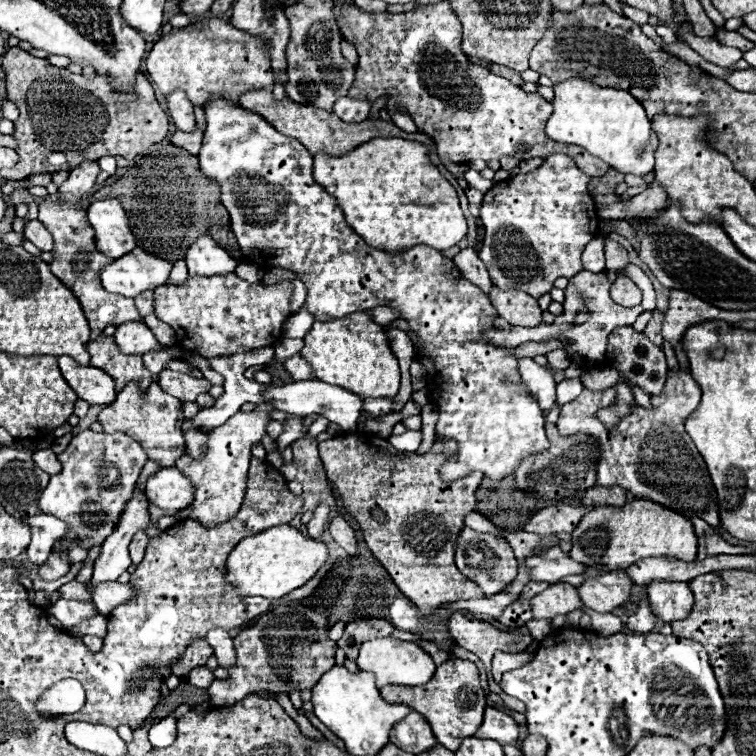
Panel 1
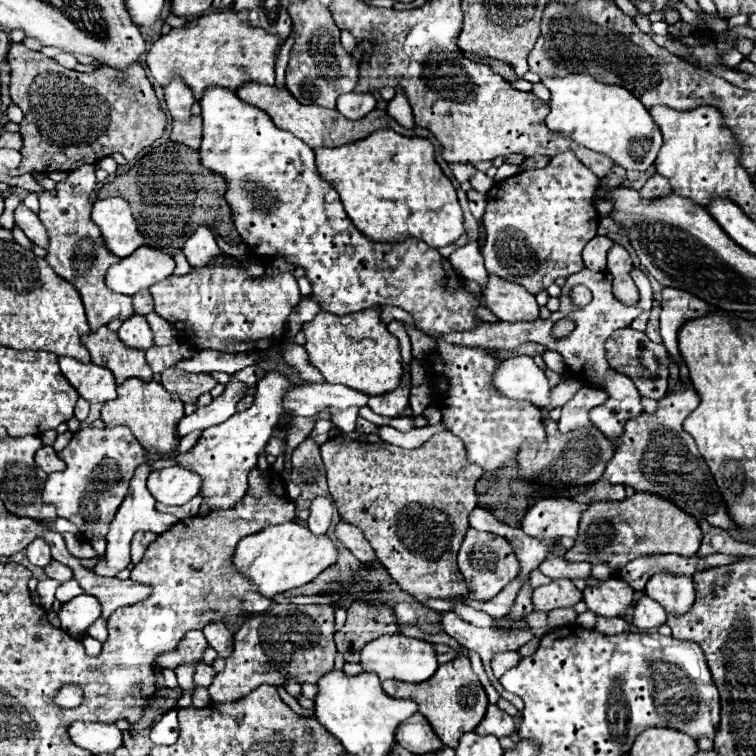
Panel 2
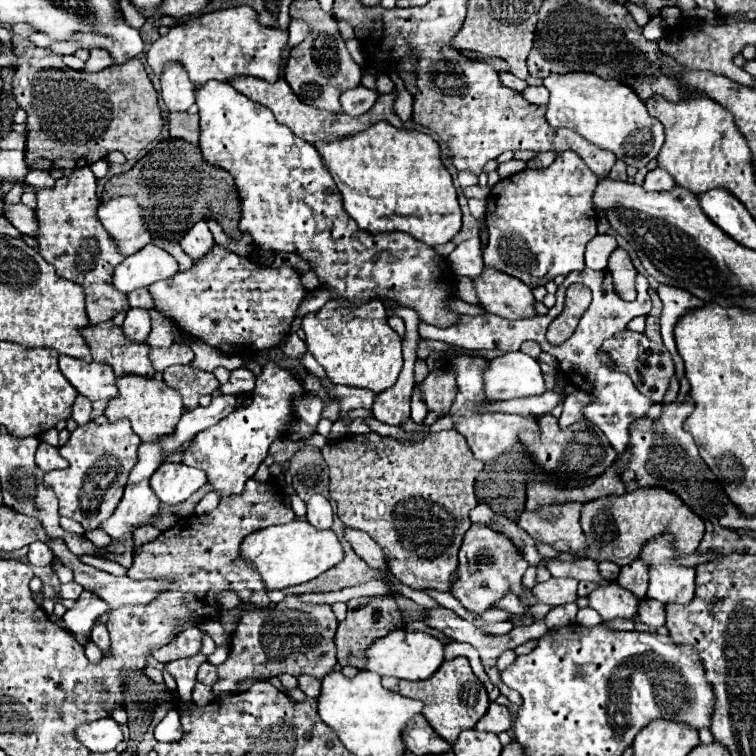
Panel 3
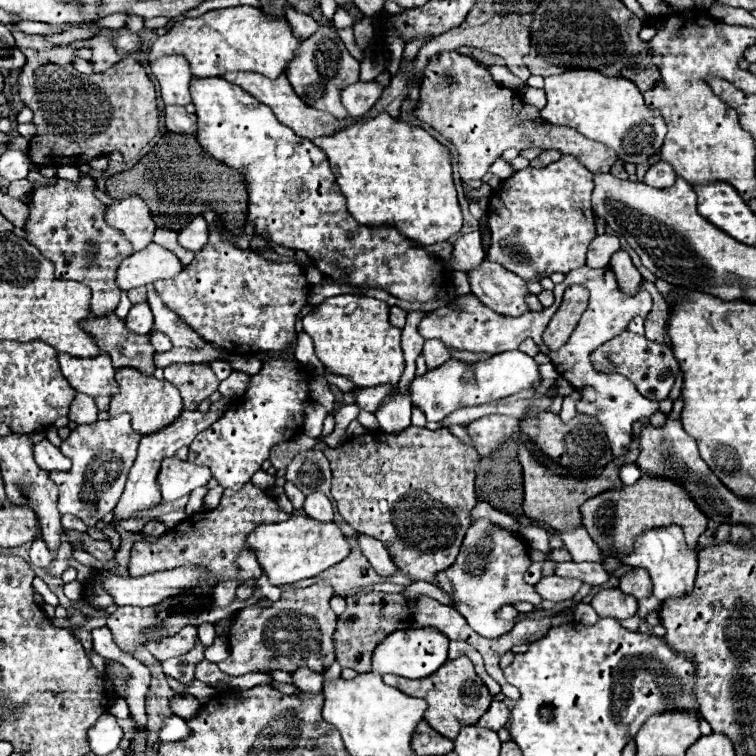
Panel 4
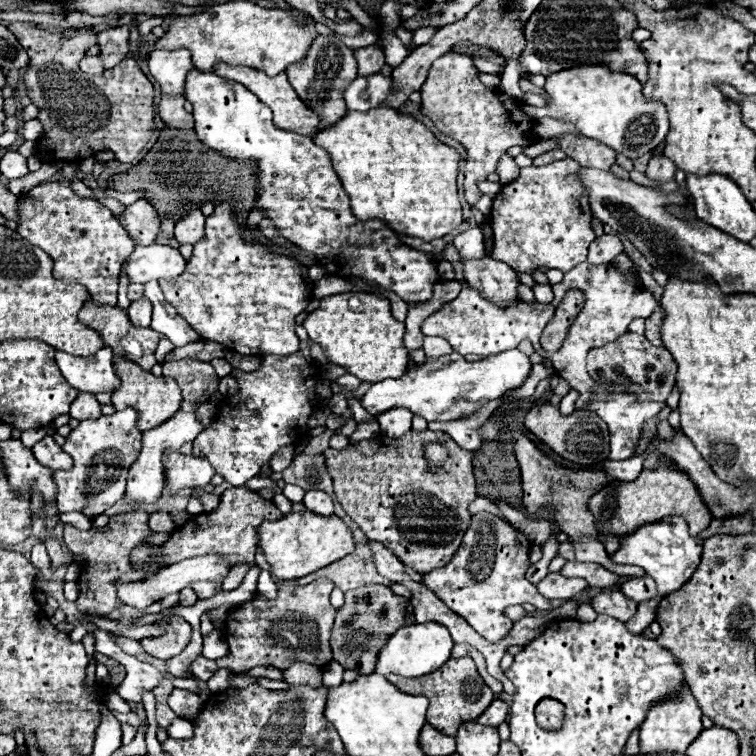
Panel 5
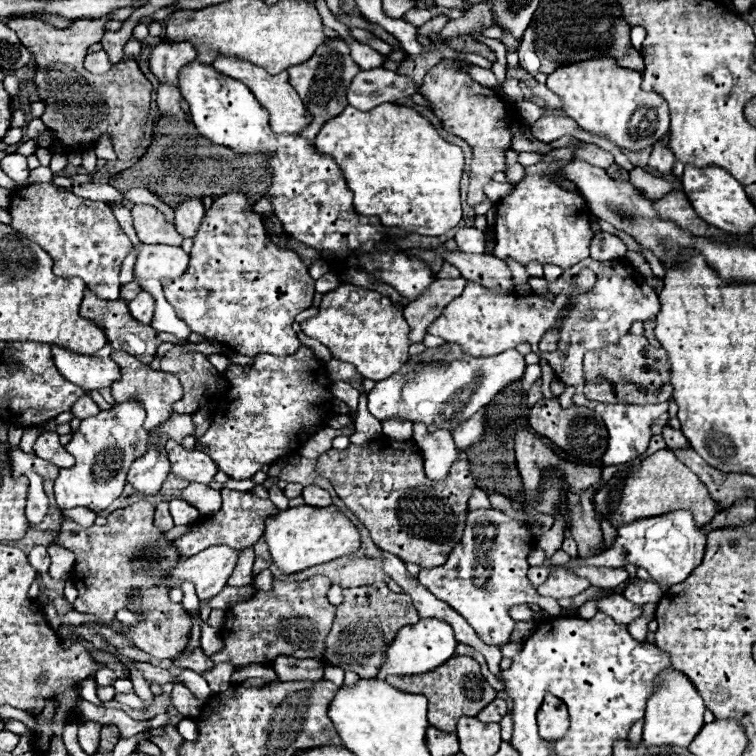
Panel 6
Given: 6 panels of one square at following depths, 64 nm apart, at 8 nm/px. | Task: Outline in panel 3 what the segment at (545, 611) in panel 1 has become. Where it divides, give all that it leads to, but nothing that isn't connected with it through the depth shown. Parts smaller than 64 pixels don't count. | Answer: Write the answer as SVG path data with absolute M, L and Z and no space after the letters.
M550 578L546 582L538 582L532 588L536 602L550 604L550 606L576 602L578 598L576 590L578 590L578 580L570 580L570 578Z

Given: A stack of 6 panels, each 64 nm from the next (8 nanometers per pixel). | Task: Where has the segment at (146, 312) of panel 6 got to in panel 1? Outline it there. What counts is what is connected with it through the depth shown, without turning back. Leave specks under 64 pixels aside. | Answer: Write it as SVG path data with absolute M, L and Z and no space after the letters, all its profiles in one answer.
M126 322L120 324L114 332L114 340L120 346L120 350L124 354L146 354L150 350L158 350L162 348L162 344L158 344L158 340L154 338L152 330L144 324L144 322Z

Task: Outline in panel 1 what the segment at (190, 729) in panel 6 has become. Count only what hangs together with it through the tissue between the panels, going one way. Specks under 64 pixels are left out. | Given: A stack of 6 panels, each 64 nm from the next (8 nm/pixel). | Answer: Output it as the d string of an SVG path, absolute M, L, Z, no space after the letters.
M174 714L156 722L148 734L150 734L150 742L154 748L166 748L166 746L174 744L174 740L176 740L176 718L174 718Z

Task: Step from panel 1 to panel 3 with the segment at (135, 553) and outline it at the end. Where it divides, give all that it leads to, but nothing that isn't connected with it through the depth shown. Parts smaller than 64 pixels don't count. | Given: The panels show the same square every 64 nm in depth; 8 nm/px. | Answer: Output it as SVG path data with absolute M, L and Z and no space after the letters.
M142 526L142 528L134 530L134 548L142 546L146 542L152 542L158 536L158 532L162 532L162 530L158 530L154 526Z

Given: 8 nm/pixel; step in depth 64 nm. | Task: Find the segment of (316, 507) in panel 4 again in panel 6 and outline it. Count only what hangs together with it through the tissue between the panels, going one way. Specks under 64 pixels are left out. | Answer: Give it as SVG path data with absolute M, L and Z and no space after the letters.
M314 484L306 486L306 488L302 490L302 496L304 496L304 502L310 504L310 506L322 508L322 506L330 506L330 504L332 504L330 494L328 494L324 488L318 488L318 486L314 486Z

